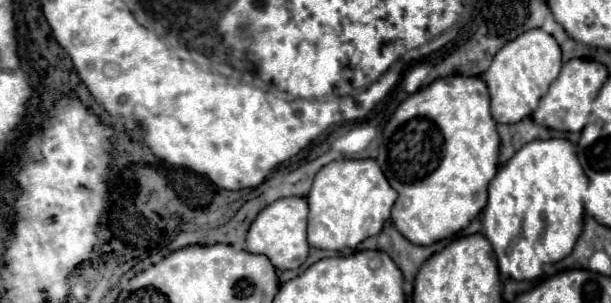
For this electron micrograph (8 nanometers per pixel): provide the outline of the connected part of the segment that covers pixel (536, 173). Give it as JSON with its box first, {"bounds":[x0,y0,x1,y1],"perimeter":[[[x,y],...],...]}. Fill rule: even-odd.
{"bounds":[482,139,588,281],"perimeter":[[[548,139],[526,143],[504,167],[498,169],[496,177],[488,185],[488,205],[482,211],[482,233],[494,247],[500,274],[510,275],[516,281],[536,279],[542,275],[542,267],[564,259],[580,231],[584,217],[582,193],[588,189],[588,177],[584,175],[574,147],[566,139]]]}

